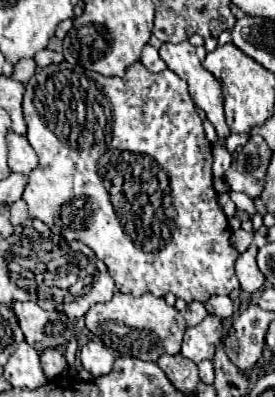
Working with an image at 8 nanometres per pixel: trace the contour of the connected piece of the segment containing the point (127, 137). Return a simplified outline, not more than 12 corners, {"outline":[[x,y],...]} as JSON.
{"outline":[[173,71],[25,85],[31,219],[117,289],[239,287]]}

